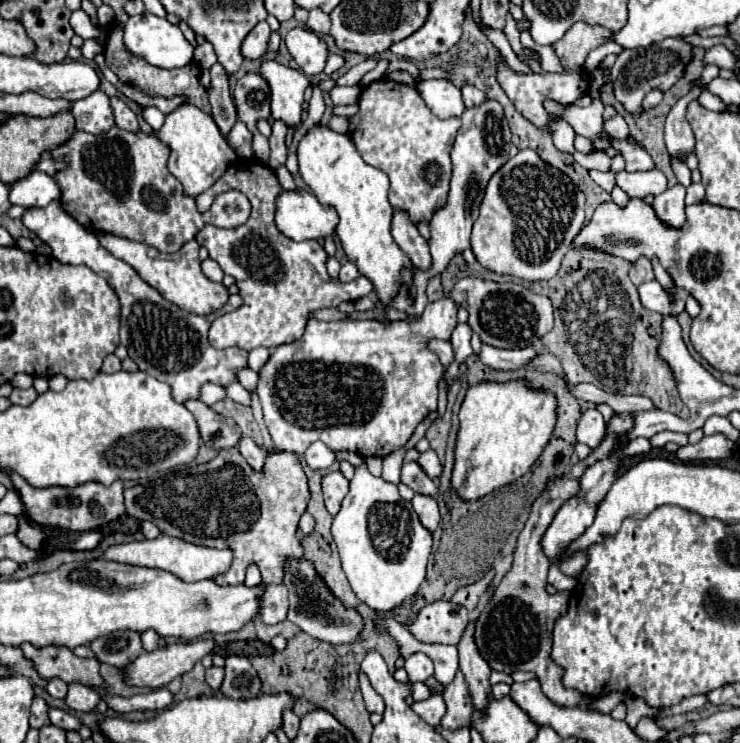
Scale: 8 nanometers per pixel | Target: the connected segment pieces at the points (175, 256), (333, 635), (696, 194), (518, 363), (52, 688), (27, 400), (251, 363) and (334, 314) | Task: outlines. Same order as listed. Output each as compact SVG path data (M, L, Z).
M96 233L98 241L102 247L106 247L114 257L126 261L128 265L134 267L134 271L150 285L154 287L164 299L168 299L170 303L178 305L180 309L188 311L188 313L196 313L196 315L208 315L216 309L220 309L226 301L228 301L228 291L222 283L214 283L208 277L204 277L202 269L200 269L200 259L198 259L198 249L200 245L196 243L196 239L188 241L177 252L170 254L162 253L153 247L144 243L136 243L130 241L126 237L118 237L118 235L110 235L110 233Z
M288 557L284 561L284 587L288 589L288 599L290 599L290 611L288 611L288 621L296 623L304 633L332 643L332 645L342 645L342 643L354 643L360 639L364 631L364 619L360 613L352 607L346 607L324 583L322 575L316 571L314 563L306 557Z
M692 183L686 189L686 198L685 204L692 205L696 203L700 203L705 199L705 187L702 183Z
M482 345L482 351L478 357L482 359L482 363L486 363L492 369L512 371L512 369L520 369L520 367L528 365L536 355L538 355L538 351L534 347L510 351L510 349L498 349L492 345Z
M50 679L48 685L46 685L46 691L52 695L52 697L58 697L58 699L66 699L68 695L68 685L60 679Z
M30 387L30 389L14 389L12 395L10 395L10 401L14 405L30 405L36 397L38 397L38 393L36 393L34 387Z
M256 347L256 349L252 349L250 353L248 353L248 367L252 369L252 371L260 371L262 369L262 365L268 361L268 349L266 347Z
M332 307L332 309L318 309L318 311L310 313L310 317L316 317L316 319L324 319L324 321L336 321L336 319L346 319L348 315Z

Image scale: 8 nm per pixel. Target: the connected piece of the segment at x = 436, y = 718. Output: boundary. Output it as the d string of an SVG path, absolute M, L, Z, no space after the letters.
M432 695L426 701L418 701L418 703L412 705L412 709L414 709L414 713L418 713L432 727L440 727L440 721L446 713L446 705L444 705L442 695Z

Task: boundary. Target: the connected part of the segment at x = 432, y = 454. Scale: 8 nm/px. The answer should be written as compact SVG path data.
M434 449L424 451L424 453L418 457L418 463L420 463L420 467L426 471L426 475L436 481L436 477L438 477L440 471L442 471L442 465L440 465L440 459L438 459L436 451L434 451Z

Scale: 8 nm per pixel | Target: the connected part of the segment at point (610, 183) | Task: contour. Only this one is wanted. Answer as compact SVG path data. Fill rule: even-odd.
M589 170L590 177L593 181L600 185L606 192L611 193L616 185L615 176L611 172L602 172L597 170Z

